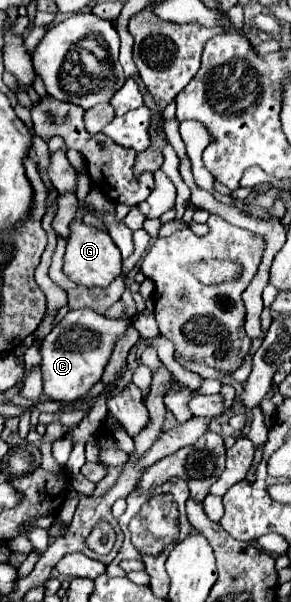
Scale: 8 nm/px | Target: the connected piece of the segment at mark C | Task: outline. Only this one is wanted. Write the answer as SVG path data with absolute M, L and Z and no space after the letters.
M92 308L70 310L40 344L43 393L50 400L58 402L72 402L86 396L90 388L100 382L116 340L124 336L128 324L128 314L122 318L106 318Z

